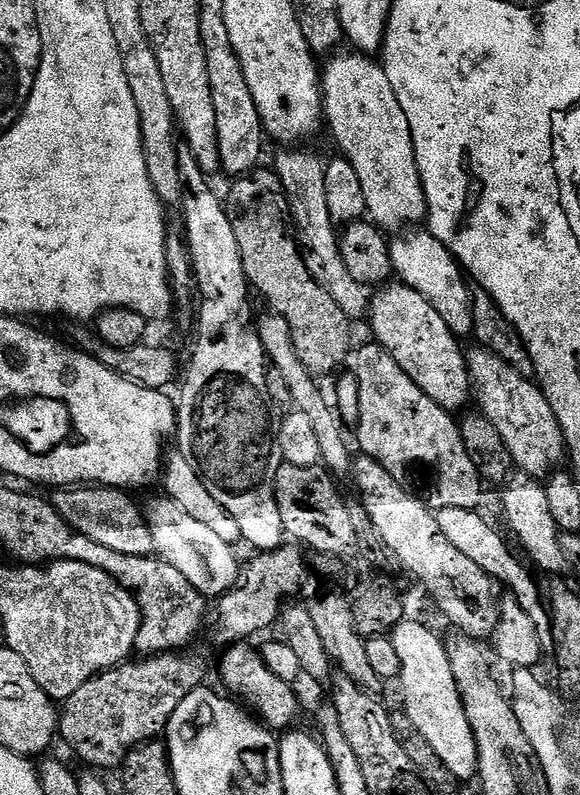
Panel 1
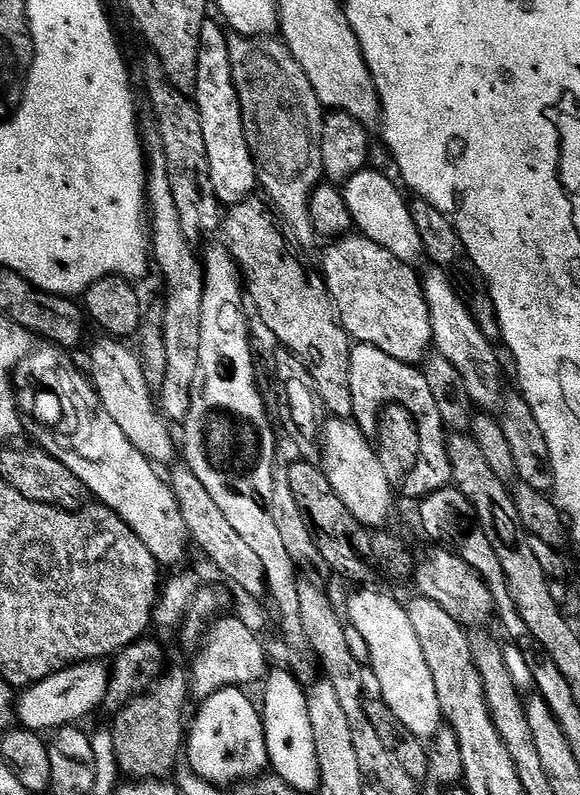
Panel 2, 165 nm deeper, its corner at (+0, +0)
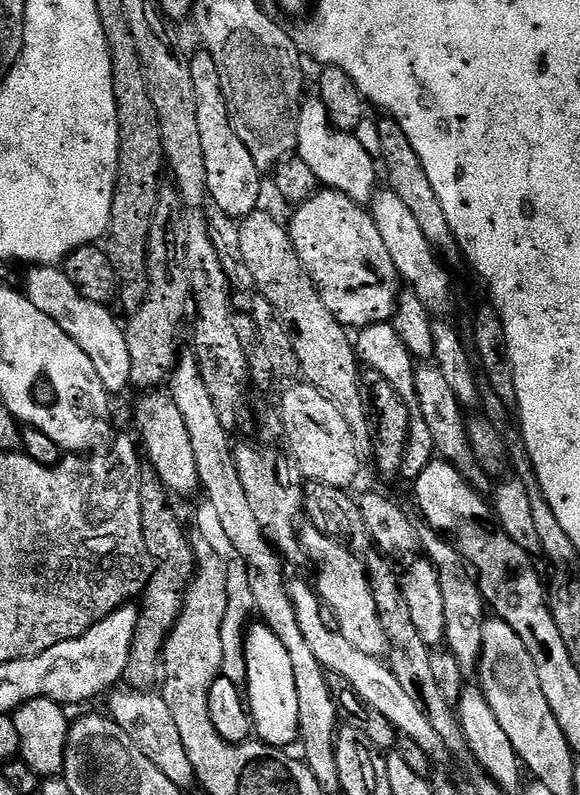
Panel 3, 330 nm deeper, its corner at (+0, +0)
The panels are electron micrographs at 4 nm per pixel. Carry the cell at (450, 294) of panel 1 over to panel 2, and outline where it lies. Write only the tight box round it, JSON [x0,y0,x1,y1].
[342,166,425,265]

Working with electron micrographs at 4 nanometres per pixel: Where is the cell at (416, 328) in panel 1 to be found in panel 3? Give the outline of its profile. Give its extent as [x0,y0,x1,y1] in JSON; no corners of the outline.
[287,190,402,330]

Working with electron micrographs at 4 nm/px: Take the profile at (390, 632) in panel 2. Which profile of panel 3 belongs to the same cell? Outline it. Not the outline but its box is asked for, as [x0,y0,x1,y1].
[299,526,388,657]

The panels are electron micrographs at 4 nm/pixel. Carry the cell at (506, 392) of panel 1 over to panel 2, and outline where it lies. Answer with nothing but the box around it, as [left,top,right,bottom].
[423,267,505,410]

